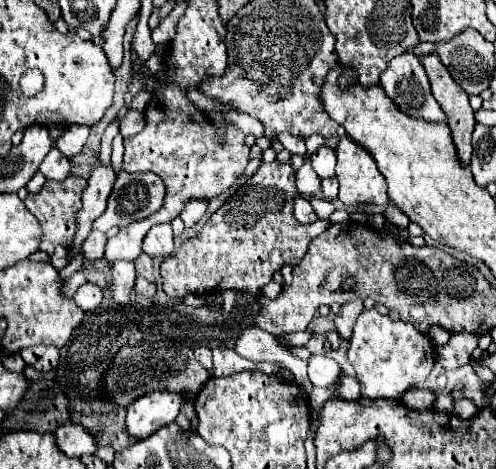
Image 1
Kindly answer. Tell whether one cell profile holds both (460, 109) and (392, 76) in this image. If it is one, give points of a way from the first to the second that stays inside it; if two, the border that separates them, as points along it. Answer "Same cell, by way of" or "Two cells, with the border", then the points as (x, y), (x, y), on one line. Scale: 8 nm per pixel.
Two cells, with the border (421, 58), (421, 63), (430, 81), (431, 93), (445, 112), (447, 122)

